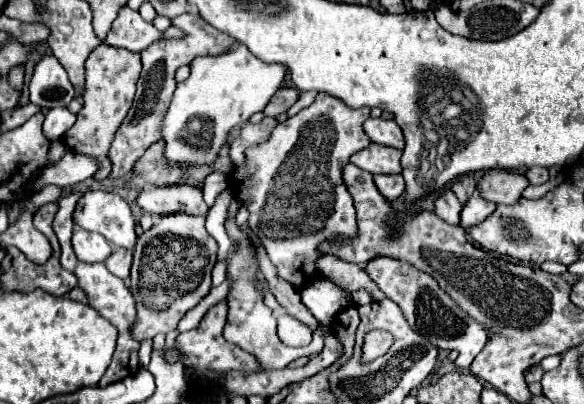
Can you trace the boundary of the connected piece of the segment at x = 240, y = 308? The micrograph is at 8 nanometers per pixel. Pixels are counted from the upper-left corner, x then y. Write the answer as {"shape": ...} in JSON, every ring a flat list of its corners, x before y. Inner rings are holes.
{"shape":[[234,216,226,218,226,234,232,240,232,250,226,256,226,278,230,282,230,290,226,296,228,302,228,318,226,318,226,340,238,344,242,350,254,354,264,370,270,368,286,368,292,360,300,356,316,356,324,348,325,326,320,325,313,333,315,338,304,348,290,348,280,340,270,340,270,308,264,304,262,292,256,288,258,280,258,266,256,266,256,252,252,250,252,240,236,226]]}

